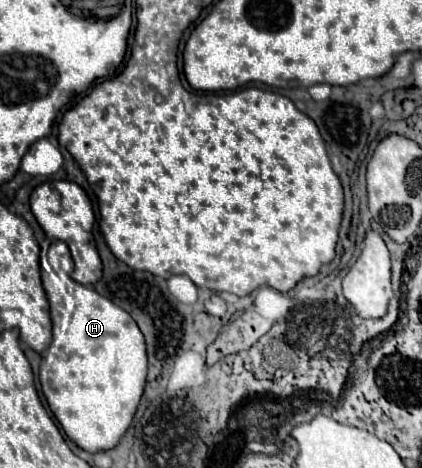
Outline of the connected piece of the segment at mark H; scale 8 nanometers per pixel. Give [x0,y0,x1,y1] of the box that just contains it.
[42,268,146,452]

